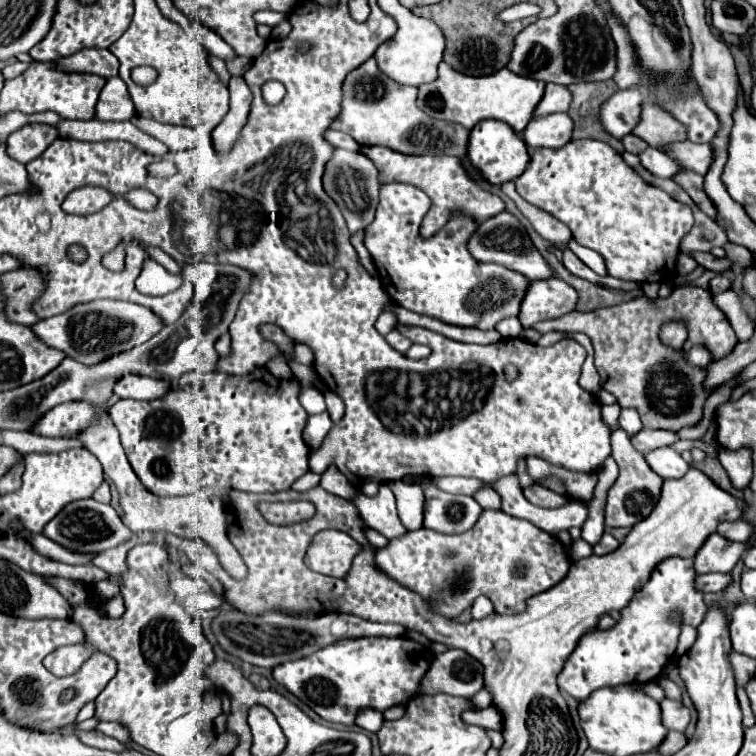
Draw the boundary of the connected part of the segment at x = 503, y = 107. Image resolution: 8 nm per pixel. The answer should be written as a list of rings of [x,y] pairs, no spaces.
[[[440,63],[440,75],[436,81],[420,85],[418,105],[430,117],[460,123],[466,129],[472,129],[476,123],[484,119],[498,119],[508,123],[516,133],[522,133],[528,121],[534,117],[534,109],[544,95],[546,83],[536,79],[520,77],[510,69],[500,69],[486,77],[470,77],[464,73],[454,71],[448,63]]]

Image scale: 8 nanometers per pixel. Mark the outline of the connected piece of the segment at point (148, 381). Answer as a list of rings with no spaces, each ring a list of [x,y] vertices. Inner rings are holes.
[[[126,375],[116,383],[114,393],[122,399],[156,399],[156,397],[160,399],[170,391],[170,387],[172,385],[162,379],[144,375]]]

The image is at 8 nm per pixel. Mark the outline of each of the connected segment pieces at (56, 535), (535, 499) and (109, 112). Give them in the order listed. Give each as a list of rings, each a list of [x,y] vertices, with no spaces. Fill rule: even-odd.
[[[80,499],[80,501],[68,503],[50,523],[46,523],[44,535],[70,551],[100,553],[100,551],[106,551],[106,549],[116,547],[118,543],[130,539],[132,531],[128,527],[124,527],[118,513],[110,505],[98,503],[94,499]]]
[[[530,485],[524,489],[524,497],[532,503],[532,505],[540,505],[540,507],[562,507],[568,503],[568,497],[558,495],[546,487],[540,485]]]
[[[110,77],[100,91],[96,103],[96,119],[100,121],[126,121],[134,115],[134,103],[128,95],[126,83],[120,77]]]

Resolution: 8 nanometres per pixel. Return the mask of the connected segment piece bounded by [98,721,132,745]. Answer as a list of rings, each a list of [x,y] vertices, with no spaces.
[[[102,721],[102,723],[98,725],[98,731],[102,731],[104,735],[110,735],[110,737],[114,737],[114,739],[118,739],[118,741],[124,743],[124,745],[130,745],[130,743],[132,743],[132,739],[128,737],[128,729],[126,729],[122,723]]]

